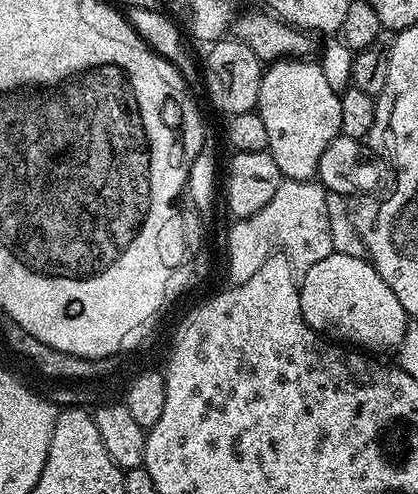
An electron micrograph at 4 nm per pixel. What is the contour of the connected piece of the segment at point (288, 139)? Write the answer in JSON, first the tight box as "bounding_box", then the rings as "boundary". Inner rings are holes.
{"bounding_box":[256,59,340,181],"boundary":[[[283,59],[271,61],[263,68],[256,111],[264,119],[268,134],[268,151],[276,159],[283,178],[309,181],[317,174],[320,155],[332,139],[340,136],[340,93],[324,79],[317,60]]]}

